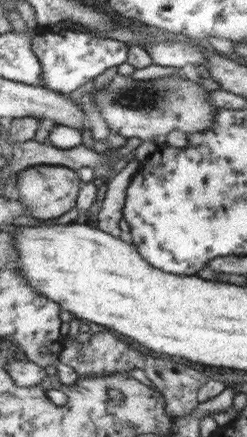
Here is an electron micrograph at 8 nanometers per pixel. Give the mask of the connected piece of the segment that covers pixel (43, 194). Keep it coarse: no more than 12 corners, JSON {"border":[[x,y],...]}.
{"border":[[34,165],[17,173],[18,200],[49,221],[75,209],[74,168]]}

